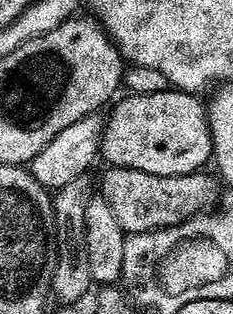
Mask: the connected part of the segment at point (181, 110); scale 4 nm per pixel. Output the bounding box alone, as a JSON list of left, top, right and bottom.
[101,87,213,176]

